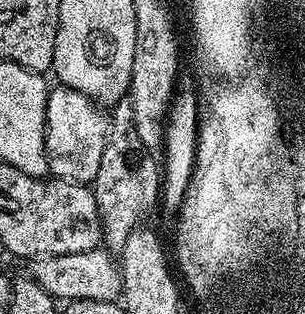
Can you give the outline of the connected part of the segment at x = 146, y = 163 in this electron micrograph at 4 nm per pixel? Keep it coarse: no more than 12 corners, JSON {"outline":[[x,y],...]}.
{"outline":[[111,109],[91,182],[110,250],[158,208],[162,166],[135,131]]}

